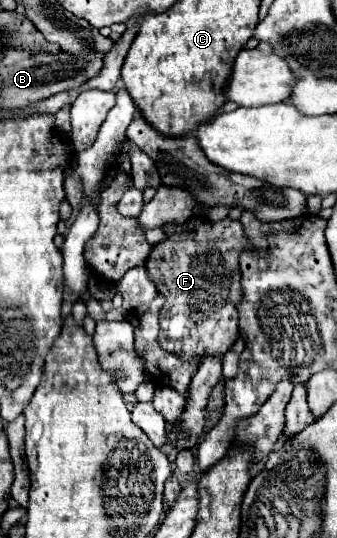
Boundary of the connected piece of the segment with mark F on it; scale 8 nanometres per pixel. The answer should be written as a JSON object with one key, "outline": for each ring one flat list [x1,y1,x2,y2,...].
{"outline":[[191,217,183,225,165,225,165,231,169,237,153,247,145,263,159,293,165,295,165,305,159,315,161,323,159,343,165,351,177,353,183,359,203,357,203,355,223,355,227,353,227,349,231,349,231,345,239,337,237,307,243,299,239,255,249,247,249,239,245,237,243,225,239,221,229,221,229,219,209,223,203,221,201,217]]}

